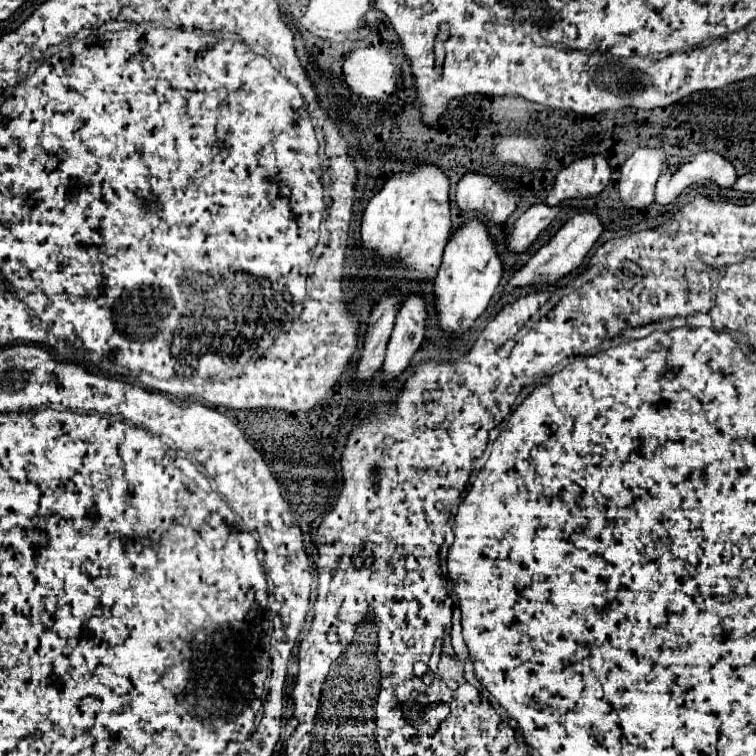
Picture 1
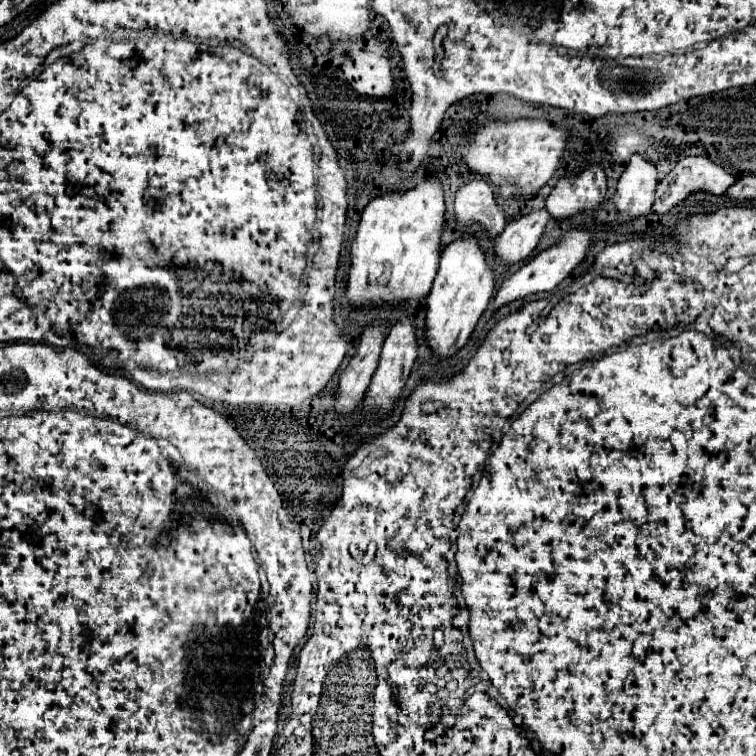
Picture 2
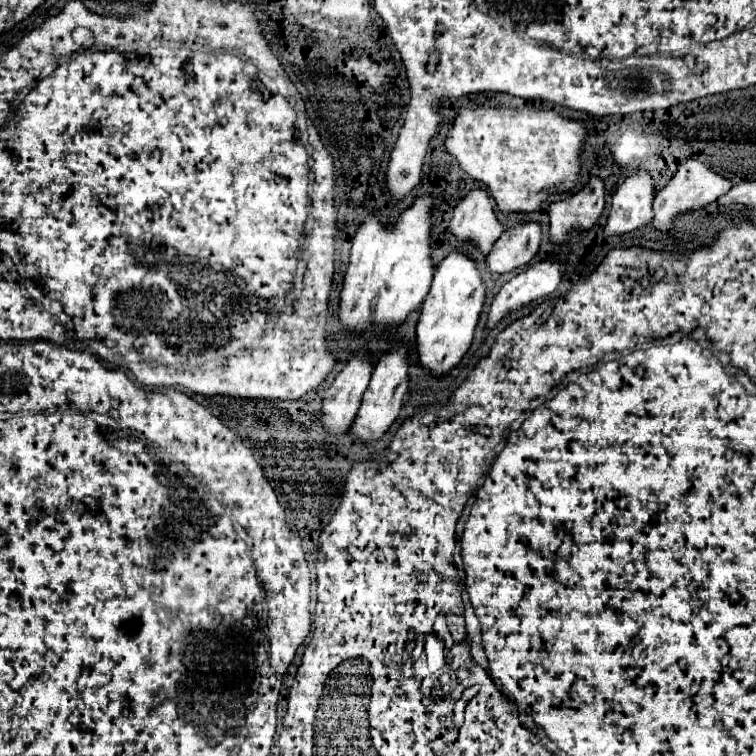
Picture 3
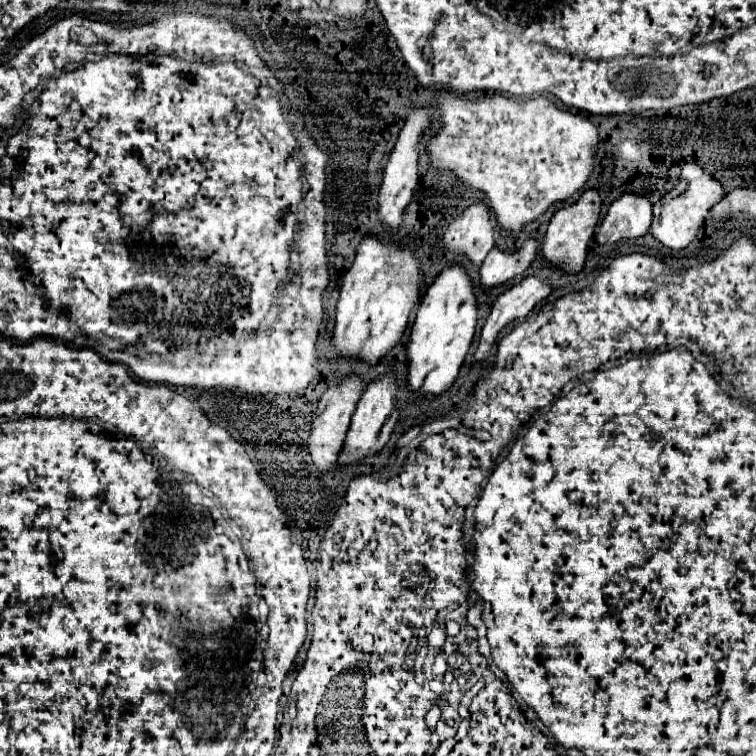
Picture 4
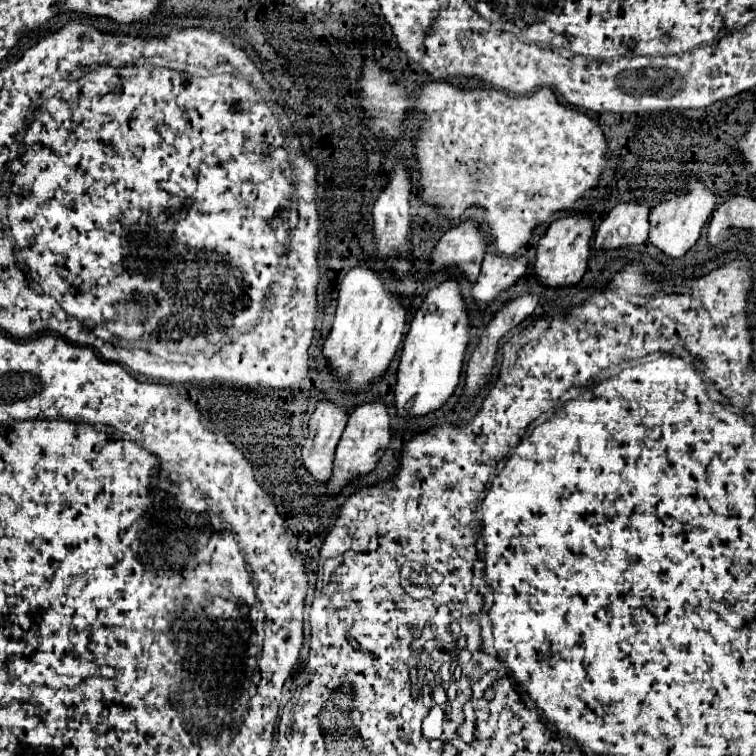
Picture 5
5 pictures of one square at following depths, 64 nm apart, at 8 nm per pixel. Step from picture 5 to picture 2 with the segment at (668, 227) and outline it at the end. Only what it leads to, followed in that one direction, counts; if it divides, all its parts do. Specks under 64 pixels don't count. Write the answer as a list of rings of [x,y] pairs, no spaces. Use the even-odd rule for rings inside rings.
[[[706,156],[682,158],[670,174],[666,174],[656,188],[654,210],[664,214],[672,206],[680,204],[690,192],[710,192],[724,194],[736,178],[724,170],[724,166],[712,162]]]

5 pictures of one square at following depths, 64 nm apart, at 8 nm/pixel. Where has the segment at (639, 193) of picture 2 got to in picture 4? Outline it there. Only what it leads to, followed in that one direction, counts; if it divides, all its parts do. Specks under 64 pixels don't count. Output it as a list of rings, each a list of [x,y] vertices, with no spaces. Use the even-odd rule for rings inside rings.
[[[624,192],[608,208],[606,218],[596,234],[598,244],[638,238],[652,224],[652,202],[644,192]]]

